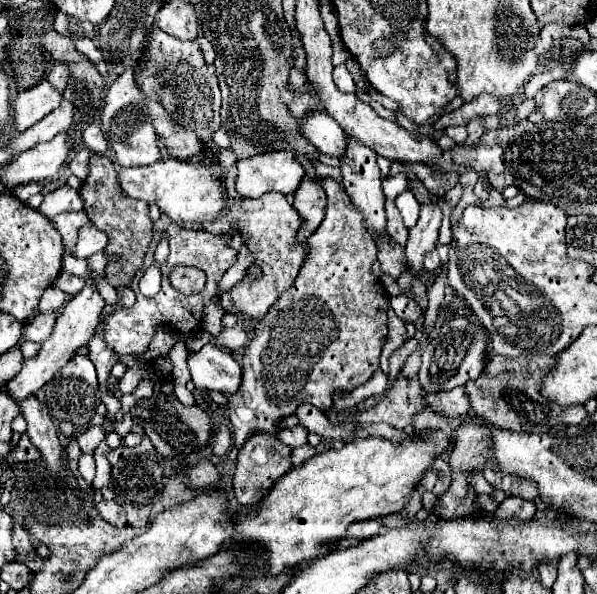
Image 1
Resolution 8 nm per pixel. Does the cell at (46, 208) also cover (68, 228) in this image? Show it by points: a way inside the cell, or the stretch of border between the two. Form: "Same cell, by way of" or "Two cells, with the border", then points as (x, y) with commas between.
Two cells, with the border (52, 220), (53, 217), (56, 217), (58, 214), (62, 214), (62, 212), (77, 212), (84, 210)

